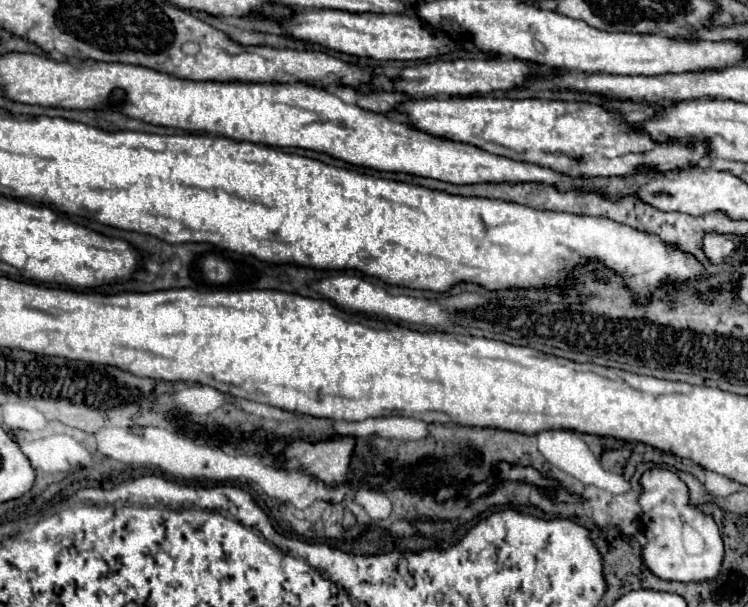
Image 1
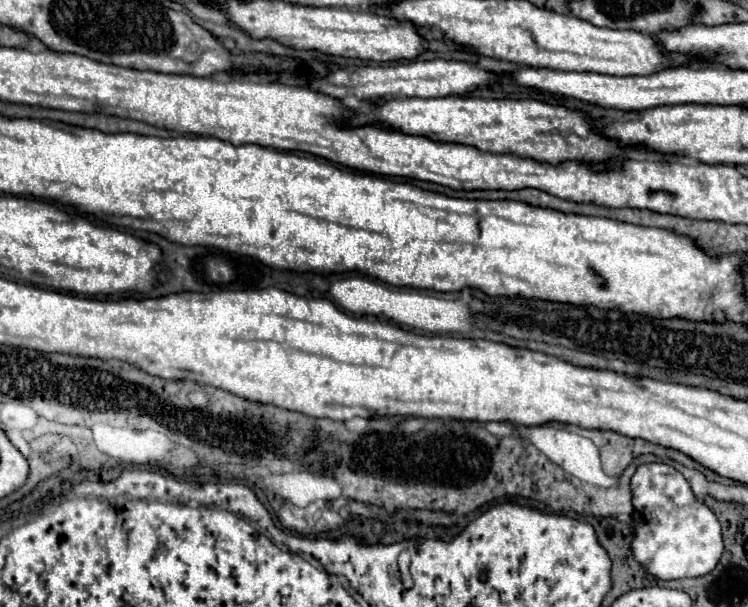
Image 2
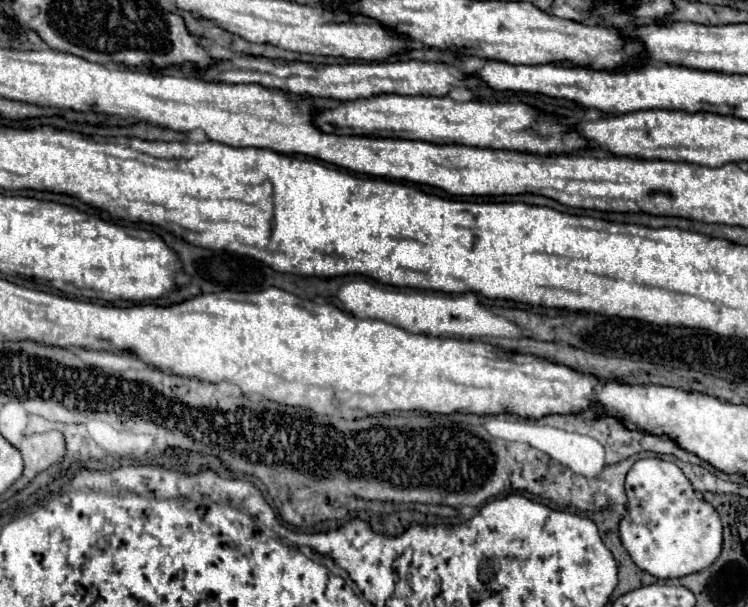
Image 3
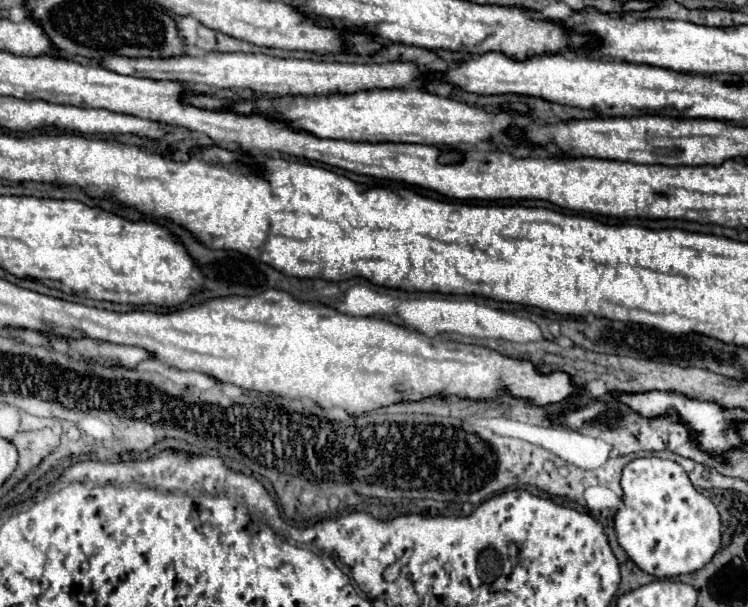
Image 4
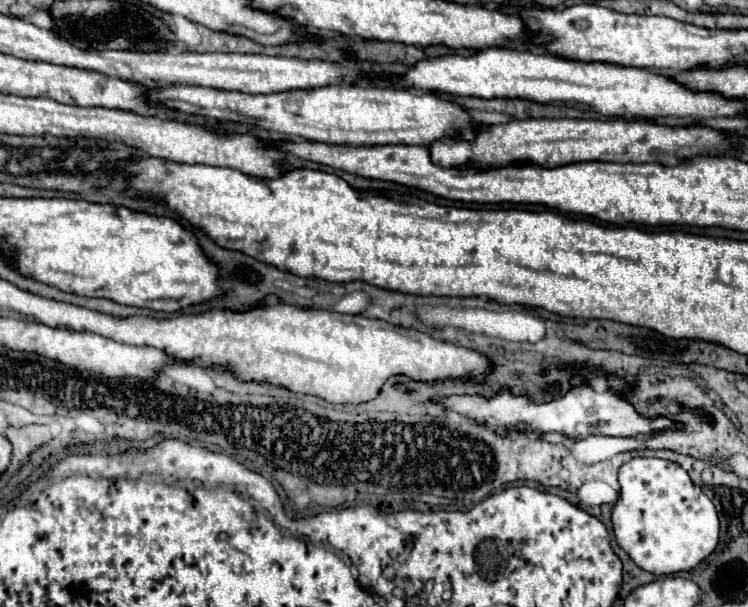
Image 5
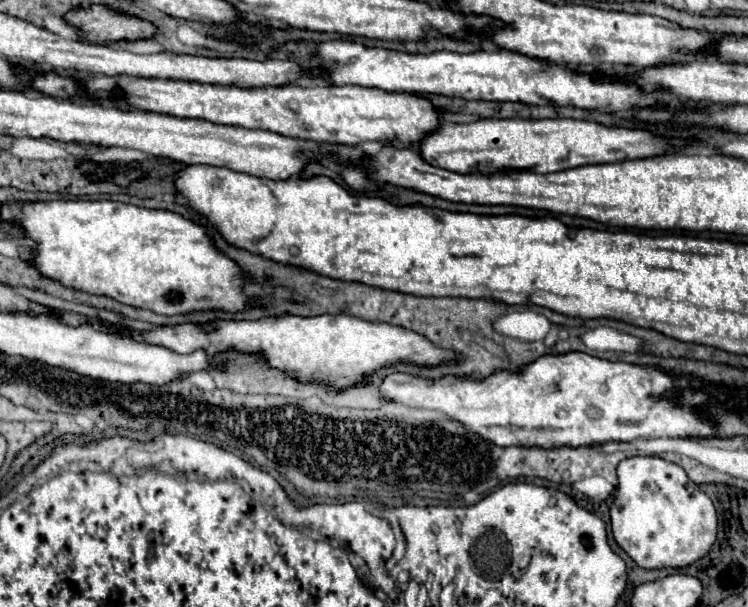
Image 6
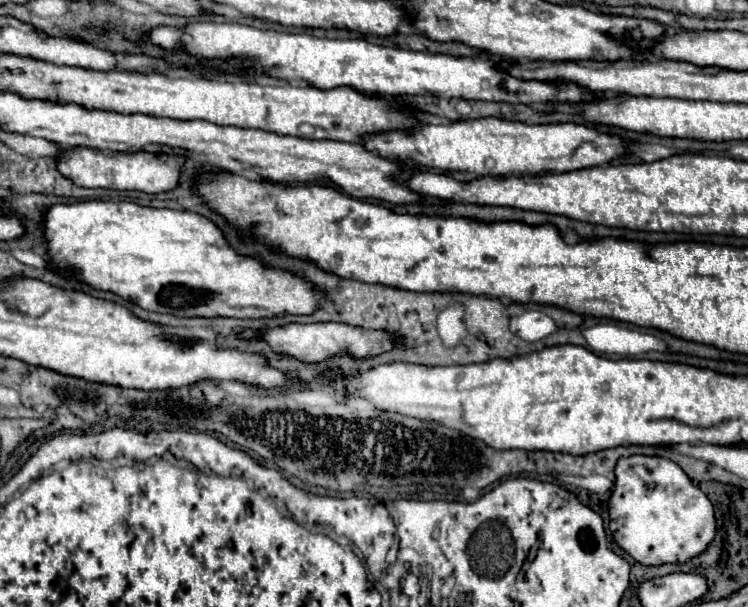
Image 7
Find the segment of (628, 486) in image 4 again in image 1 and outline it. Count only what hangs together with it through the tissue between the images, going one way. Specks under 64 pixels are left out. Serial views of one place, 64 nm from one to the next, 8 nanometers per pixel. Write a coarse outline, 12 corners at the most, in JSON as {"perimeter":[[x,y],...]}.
{"perimeter":[[670,470],[642,476],[642,558],[662,580],[716,580],[724,544]]}

